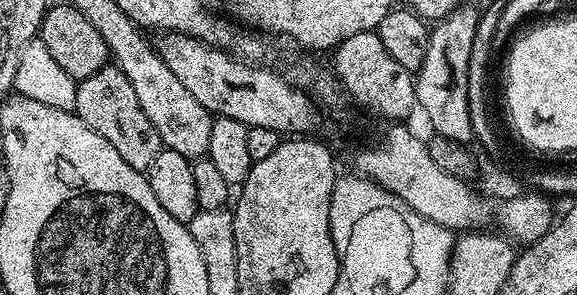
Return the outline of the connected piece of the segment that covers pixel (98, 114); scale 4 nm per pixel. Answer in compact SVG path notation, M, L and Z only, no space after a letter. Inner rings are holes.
M108 63L97 75L89 75L77 84L77 103L74 110L83 122L101 139L109 139L113 147L117 147L117 155L129 163L129 167L146 171L151 168L153 159L165 148L161 135L157 135L157 127L149 123L149 115L137 101L137 91L133 91L133 83L114 64Z

